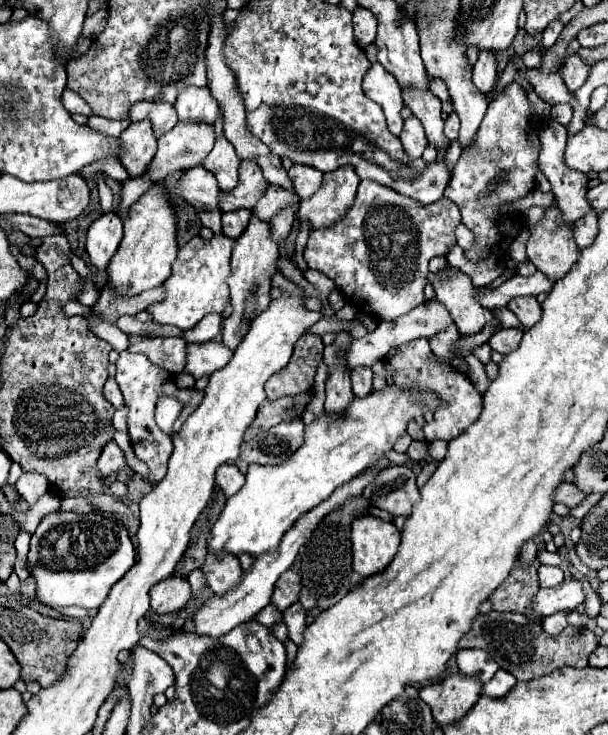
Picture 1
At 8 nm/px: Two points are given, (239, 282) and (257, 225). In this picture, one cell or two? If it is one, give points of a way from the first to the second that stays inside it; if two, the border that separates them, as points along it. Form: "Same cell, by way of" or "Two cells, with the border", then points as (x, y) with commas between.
Same cell, by way of (252, 253)

